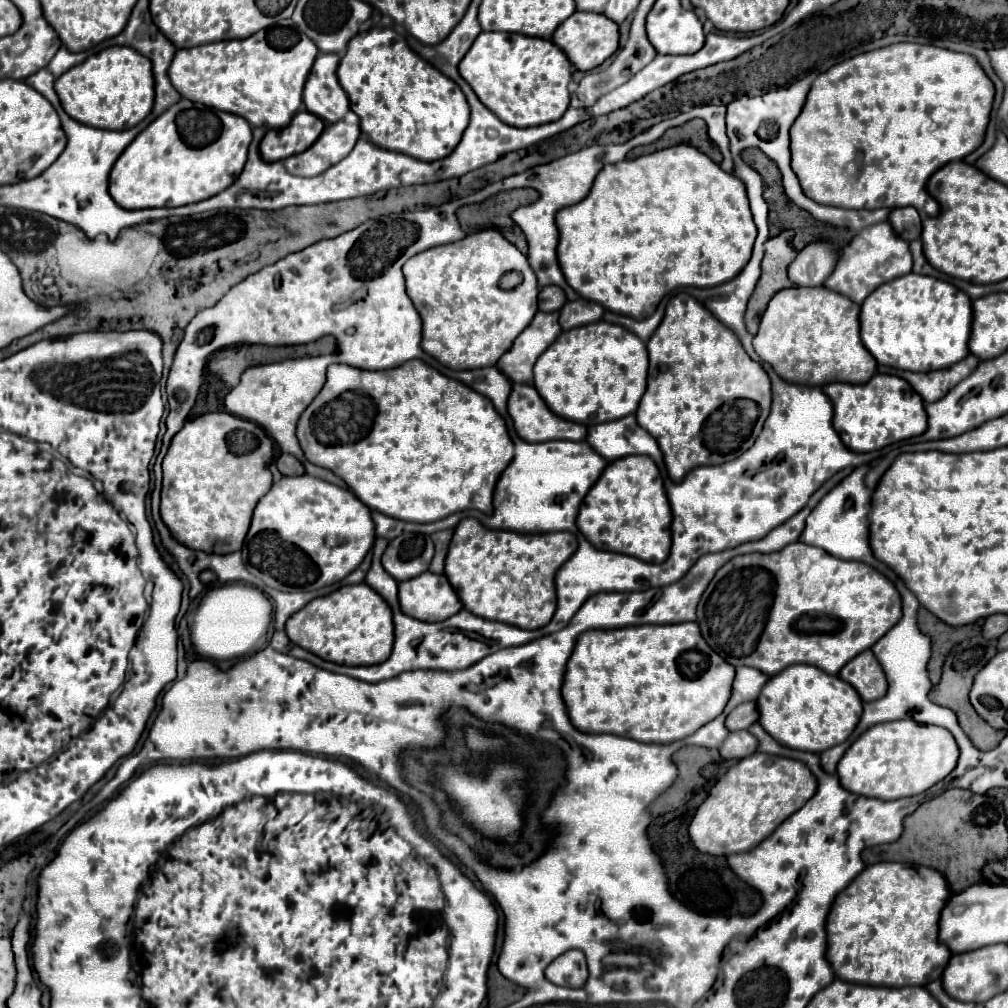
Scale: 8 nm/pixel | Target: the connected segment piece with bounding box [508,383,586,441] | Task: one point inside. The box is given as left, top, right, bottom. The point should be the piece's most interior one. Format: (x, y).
(535, 422)

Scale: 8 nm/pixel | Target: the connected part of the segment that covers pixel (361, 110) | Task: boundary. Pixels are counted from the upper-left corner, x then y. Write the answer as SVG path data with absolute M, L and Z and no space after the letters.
M374 27L358 33L350 41L346 55L340 59L338 81L350 97L350 109L360 117L362 133L366 133L378 147L400 151L404 155L412 155L414 159L438 161L448 157L460 143L470 121L470 107L460 87L450 77L444 77L436 67L428 65L428 61L424 61L420 55L416 55L404 37L392 28Z

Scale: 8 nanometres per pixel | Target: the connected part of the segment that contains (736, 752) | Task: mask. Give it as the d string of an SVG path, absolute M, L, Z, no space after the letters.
M734 731L720 747L720 755L724 759L744 759L750 753L756 753L758 741L748 731Z

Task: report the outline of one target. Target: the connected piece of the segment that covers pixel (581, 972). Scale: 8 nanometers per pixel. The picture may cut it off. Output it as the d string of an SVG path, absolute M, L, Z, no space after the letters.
M570 949L564 955L556 957L548 967L546 967L546 979L554 985L560 987L582 987L588 979L588 967L586 967L586 957L578 949Z

